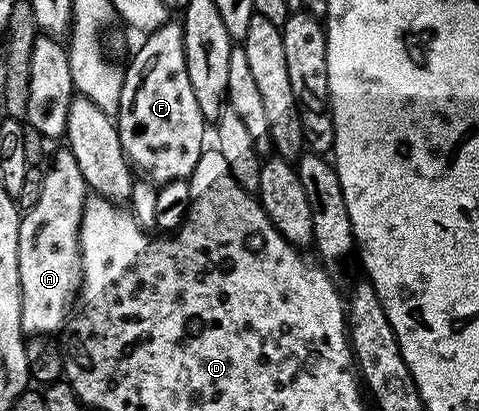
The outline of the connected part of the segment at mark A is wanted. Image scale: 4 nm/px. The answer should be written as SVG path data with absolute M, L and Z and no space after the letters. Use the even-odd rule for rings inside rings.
M48 170L44 171L44 180L42 181L41 196L38 199L38 203L30 208L28 211L23 212L20 220L20 249L21 255L18 257L18 269L20 270L20 288L22 289L22 329L25 336L28 337L48 337L53 333L51 331L59 332L61 328L65 326L66 320L70 314L70 308L73 306L74 296L77 294L80 285L80 256L77 254L80 245L80 222L82 221L82 209L84 208L84 200L88 198L90 192L88 190L88 182L82 177L82 173L79 175L51 175ZM56 243L56 251L60 255L48 255L52 251L52 246Z

